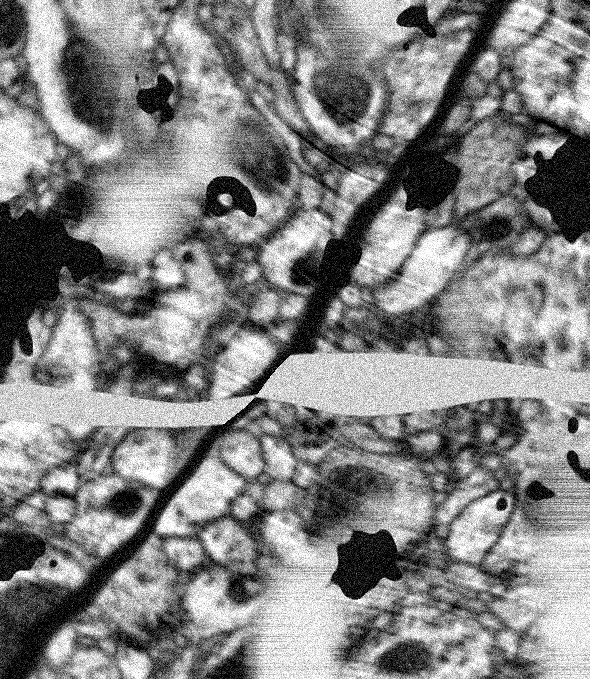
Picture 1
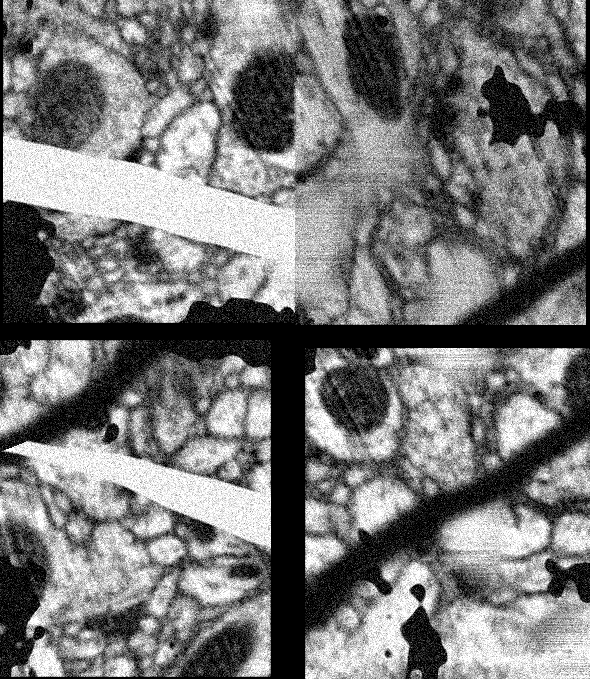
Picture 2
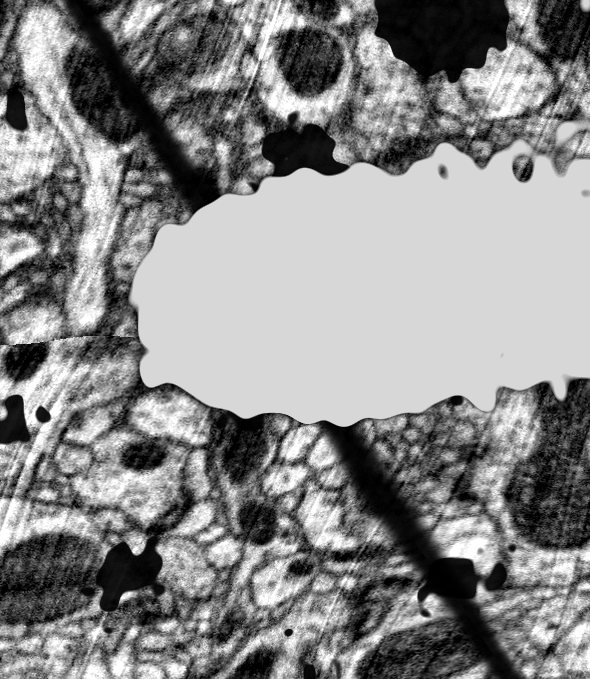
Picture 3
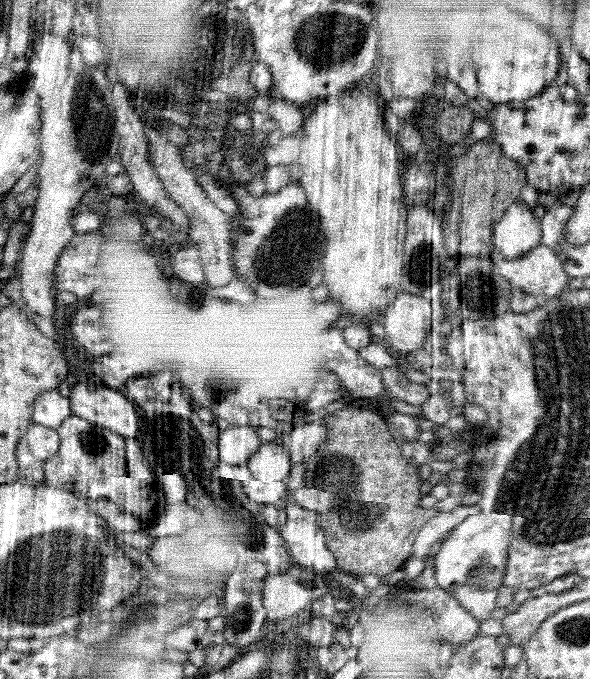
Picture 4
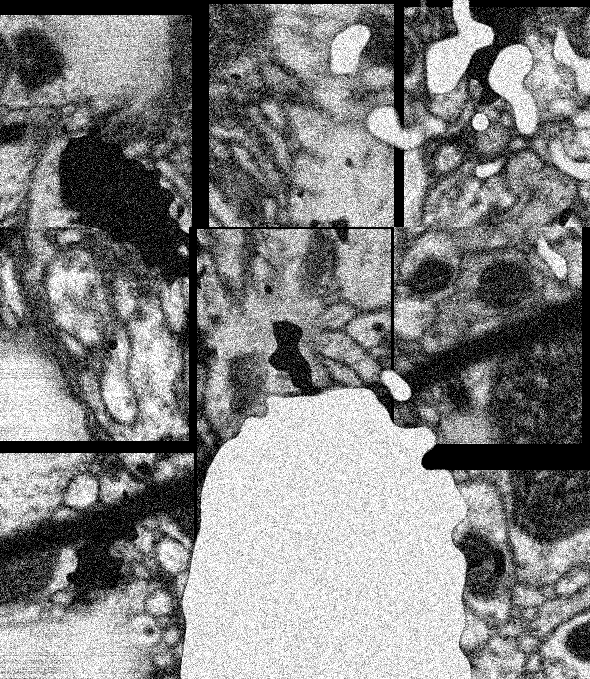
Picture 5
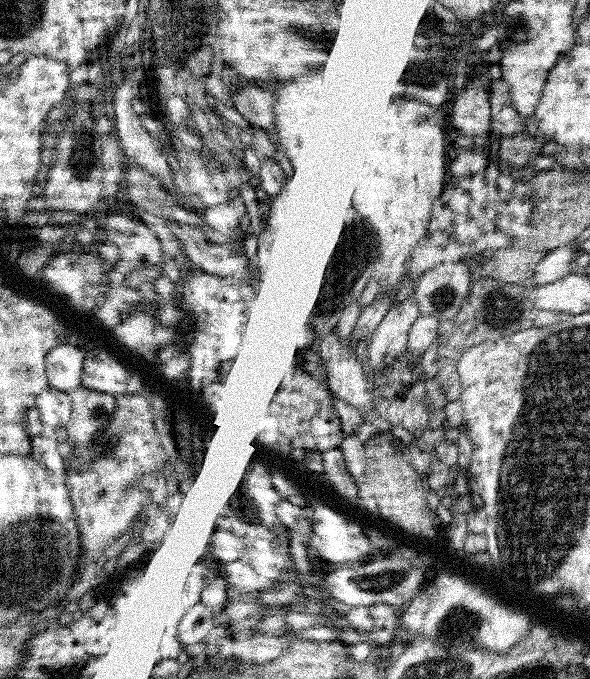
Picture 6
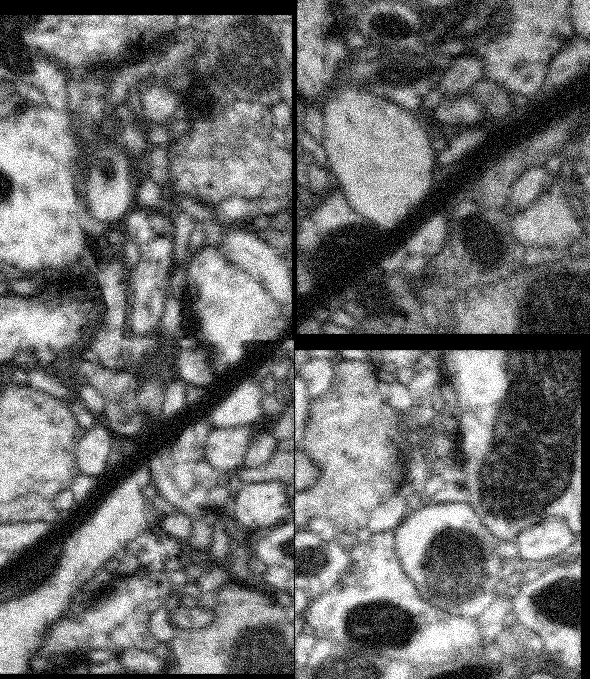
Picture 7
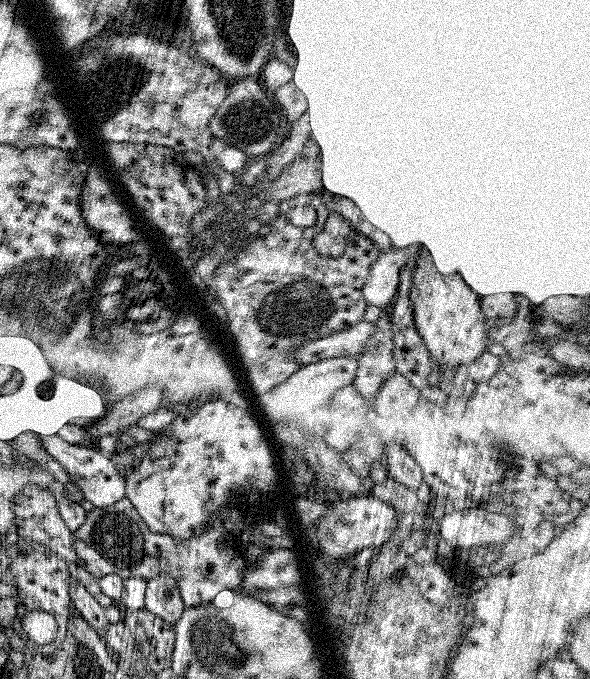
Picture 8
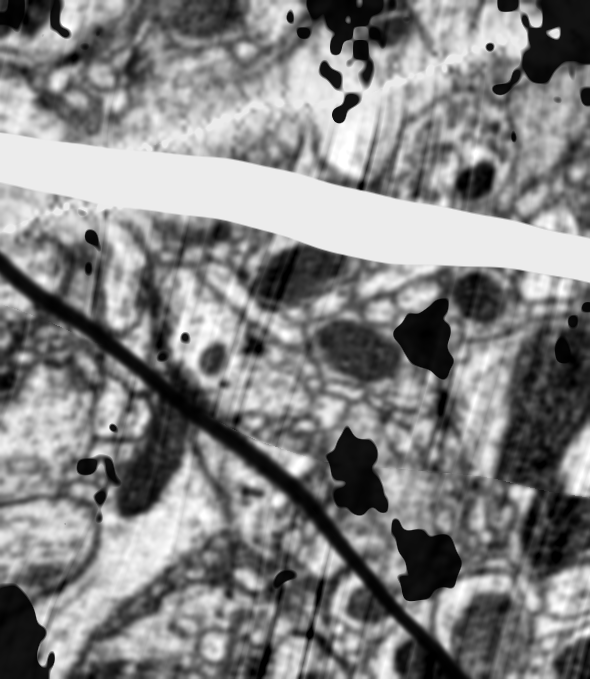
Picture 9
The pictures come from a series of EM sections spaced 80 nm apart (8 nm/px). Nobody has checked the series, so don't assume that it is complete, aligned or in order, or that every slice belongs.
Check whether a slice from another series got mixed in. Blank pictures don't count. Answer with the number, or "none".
8

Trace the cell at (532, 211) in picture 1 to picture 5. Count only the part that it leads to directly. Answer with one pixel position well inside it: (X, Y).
(577, 263)

